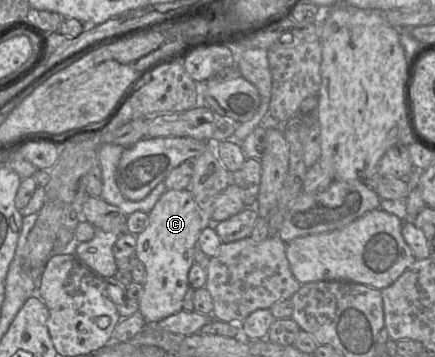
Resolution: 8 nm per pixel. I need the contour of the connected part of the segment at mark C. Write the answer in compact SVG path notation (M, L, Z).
M187 189L166 190L147 215L147 226L136 235L135 256L146 270L143 294L138 306L146 323L156 324L182 310L183 299L189 288L188 272L194 263L197 239L208 221Z

